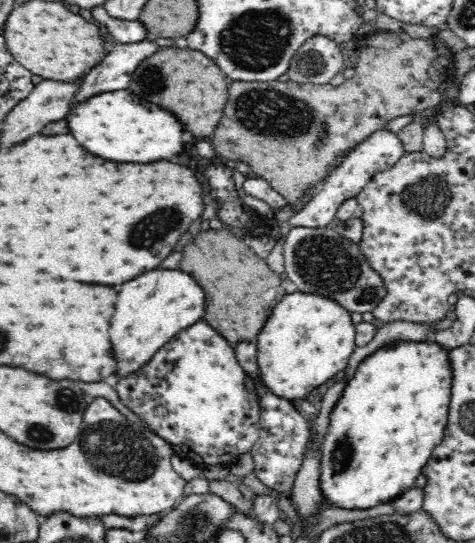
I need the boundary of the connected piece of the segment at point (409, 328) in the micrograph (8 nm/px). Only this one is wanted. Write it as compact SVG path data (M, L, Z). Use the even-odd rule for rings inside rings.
M397 319L397 321L390 321L383 324L381 328L378 328L377 333L372 337L372 340L365 344L363 347L357 347L349 359L349 365L345 369L347 377L345 379L351 379L351 373L357 369L357 365L369 357L371 353L375 353L379 347L383 345L393 344L399 340L403 341L425 341L432 339L435 332L438 329L433 329L437 325L435 322L423 322L423 321L403 321Z

